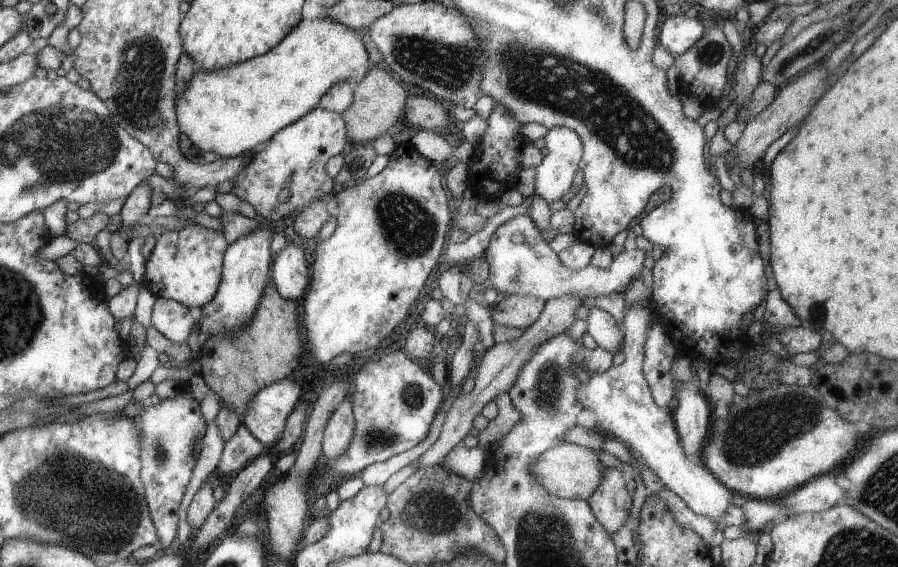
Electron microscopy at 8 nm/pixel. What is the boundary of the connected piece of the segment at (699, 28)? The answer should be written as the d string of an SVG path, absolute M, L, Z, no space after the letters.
M691 12L672 15L662 23L661 45L674 56L681 55L702 38L705 30L704 22L694 18Z

